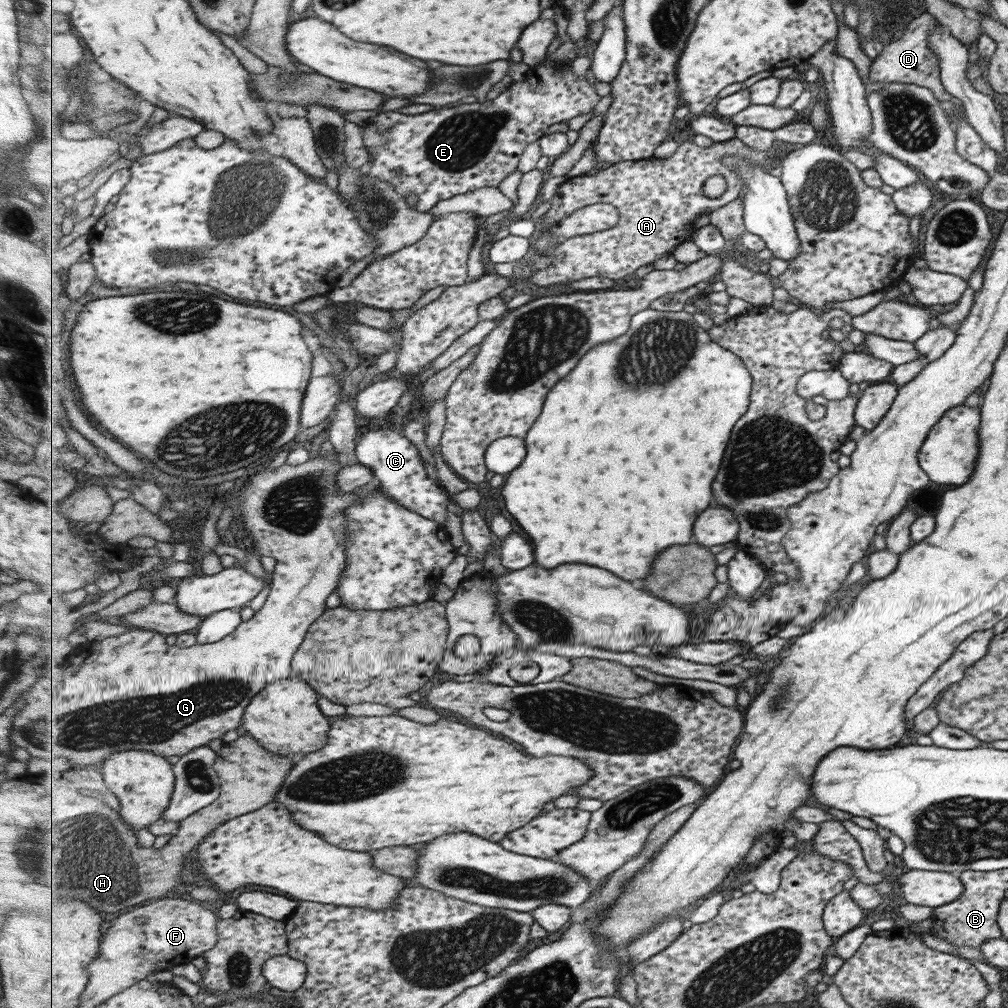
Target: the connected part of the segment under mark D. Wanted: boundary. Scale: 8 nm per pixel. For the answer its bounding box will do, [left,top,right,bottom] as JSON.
[867,12,962,107]

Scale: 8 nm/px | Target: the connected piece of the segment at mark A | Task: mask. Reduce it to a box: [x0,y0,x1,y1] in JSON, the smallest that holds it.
[529,137,771,288]

